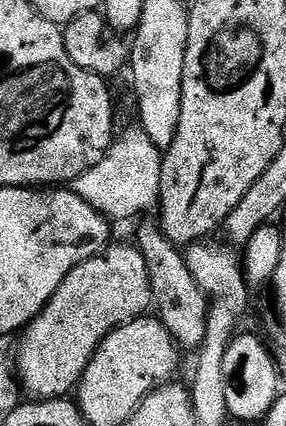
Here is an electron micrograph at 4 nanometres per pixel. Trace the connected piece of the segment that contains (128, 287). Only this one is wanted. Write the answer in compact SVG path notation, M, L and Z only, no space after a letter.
M107 246L102 254L76 265L76 269L72 269L72 273L64 277L60 289L56 289L46 308L21 332L22 344L16 347L16 371L20 376L21 390L25 394L27 391L31 400L69 396L82 380L84 369L88 369L88 363L92 361L104 337L108 337L108 333L112 333L120 325L131 323L151 310L151 291L144 256L137 246L114 246Z

